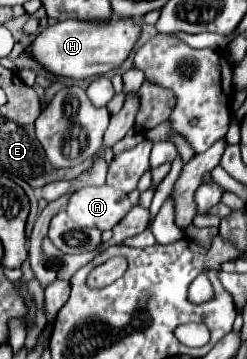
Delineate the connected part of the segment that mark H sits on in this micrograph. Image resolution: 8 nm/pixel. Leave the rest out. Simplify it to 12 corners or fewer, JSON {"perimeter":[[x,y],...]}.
{"perimeter":[[64,20],[30,56],[52,74],[92,78],[130,56],[140,24]]}

